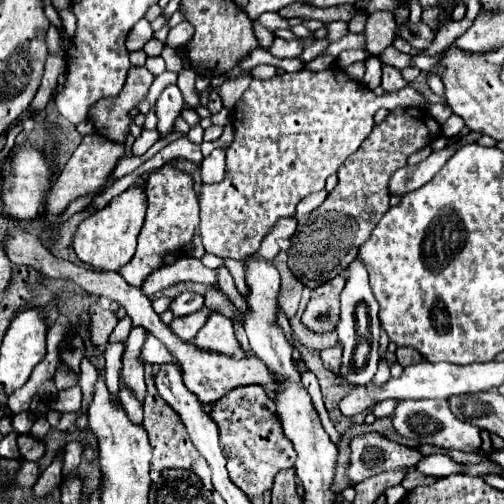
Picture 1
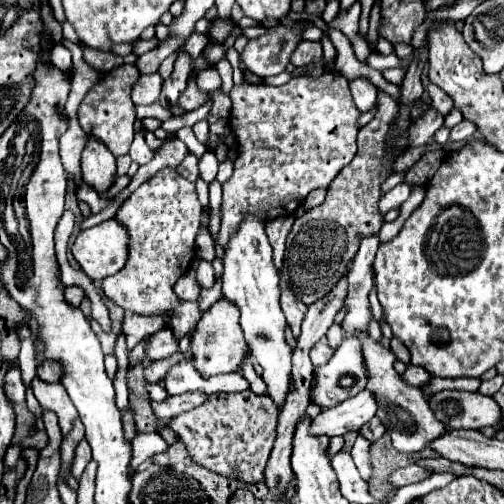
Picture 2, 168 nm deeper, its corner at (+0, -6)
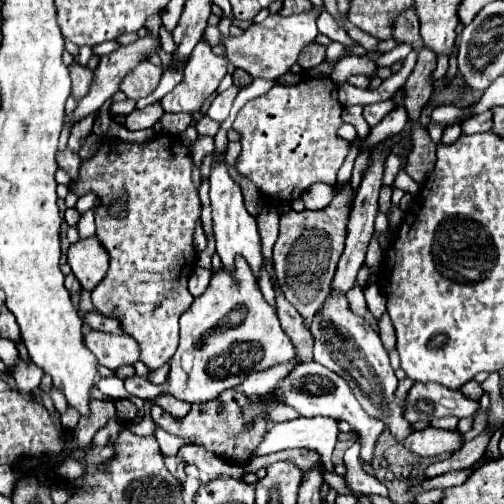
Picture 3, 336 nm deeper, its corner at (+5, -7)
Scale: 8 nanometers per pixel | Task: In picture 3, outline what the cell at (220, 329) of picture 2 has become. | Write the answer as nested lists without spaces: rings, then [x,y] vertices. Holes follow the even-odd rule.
[[[236,259],[234,275],[230,275],[230,271],[226,269],[220,269],[218,273],[214,273],[206,291],[200,297],[196,297],[192,307],[182,315],[180,343],[174,357],[170,359],[166,393],[174,395],[180,401],[204,403],[204,401],[216,399],[226,389],[238,387],[248,375],[270,369],[278,363],[288,363],[292,359],[296,359],[294,345],[290,343],[290,337],[282,331],[274,307],[266,303],[258,287],[258,281],[254,279],[254,273],[250,271],[250,265],[244,259]]]

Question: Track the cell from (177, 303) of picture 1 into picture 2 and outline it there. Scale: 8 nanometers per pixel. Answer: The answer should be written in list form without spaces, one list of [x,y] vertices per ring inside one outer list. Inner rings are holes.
[[[153,314],[153,316],[125,316],[121,332],[127,338],[127,348],[131,350],[141,338],[145,338],[147,334],[155,334],[155,330],[161,330],[167,326],[167,318],[171,318],[171,314]]]

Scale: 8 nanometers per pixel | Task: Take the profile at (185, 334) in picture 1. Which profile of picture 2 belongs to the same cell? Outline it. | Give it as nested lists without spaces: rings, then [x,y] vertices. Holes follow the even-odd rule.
[[[163,328],[151,336],[149,348],[147,348],[149,360],[161,360],[161,358],[167,358],[175,352],[179,352],[179,340],[175,338],[175,334],[171,334],[171,330]]]

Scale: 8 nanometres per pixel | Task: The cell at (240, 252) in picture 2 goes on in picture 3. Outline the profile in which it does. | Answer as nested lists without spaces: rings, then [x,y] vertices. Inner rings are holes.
[[[226,149],[222,153],[222,161],[210,169],[210,205],[212,205],[212,217],[214,217],[216,251],[222,259],[224,269],[228,269],[230,273],[234,273],[234,257],[242,255],[248,261],[252,273],[258,275],[264,259],[262,259],[262,253],[260,253],[260,235],[258,235],[256,219],[246,211],[244,201],[242,201],[242,189],[230,177],[224,155],[226,155]]]

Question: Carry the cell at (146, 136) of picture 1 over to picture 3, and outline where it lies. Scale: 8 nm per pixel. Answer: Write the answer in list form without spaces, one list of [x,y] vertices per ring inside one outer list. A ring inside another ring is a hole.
[[[94,209],[86,211],[86,213],[80,217],[76,229],[78,229],[78,233],[80,233],[80,239],[86,239],[86,237],[92,237],[92,235],[94,235],[94,231],[96,231],[96,227],[94,227]]]

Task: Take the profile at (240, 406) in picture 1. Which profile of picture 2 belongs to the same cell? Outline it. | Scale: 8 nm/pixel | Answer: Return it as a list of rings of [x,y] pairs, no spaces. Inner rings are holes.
[[[251,390],[217,392],[207,396],[207,402],[191,412],[183,412],[169,420],[171,430],[185,442],[193,462],[213,470],[225,478],[243,480],[249,486],[263,484],[263,470],[275,442],[275,422],[279,408],[269,396],[259,396]]]

